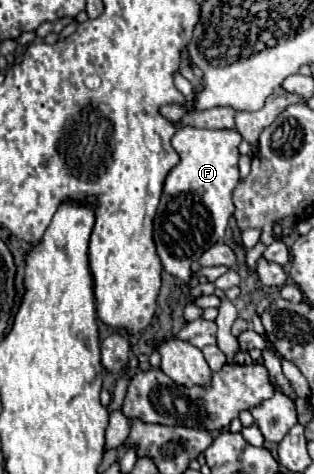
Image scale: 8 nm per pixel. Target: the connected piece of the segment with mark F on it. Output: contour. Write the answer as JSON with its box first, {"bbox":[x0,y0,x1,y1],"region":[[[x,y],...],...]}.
{"bbox":[154,126,242,280],"region":[[[182,126],[172,138],[180,162],[170,170],[164,182],[164,192],[154,218],[154,242],[164,270],[178,280],[190,276],[190,264],[224,238],[228,220],[234,214],[232,192],[240,180],[240,142],[242,134],[236,128],[200,130]]]}

